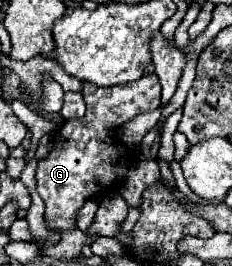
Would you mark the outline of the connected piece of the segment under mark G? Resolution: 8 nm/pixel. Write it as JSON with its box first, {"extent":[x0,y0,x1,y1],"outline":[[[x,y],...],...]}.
{"extent":[37,72,161,232],"outline":[[[155,72],[143,74],[139,80],[111,88],[99,88],[83,82],[83,98],[87,114],[83,118],[65,120],[51,134],[51,152],[39,160],[37,166],[37,192],[45,202],[45,224],[57,232],[73,232],[77,212],[81,206],[103,192],[105,186],[119,186],[127,178],[129,166],[135,160],[131,150],[113,136],[113,130],[125,126],[129,120],[143,112],[161,106],[161,84]]]}

